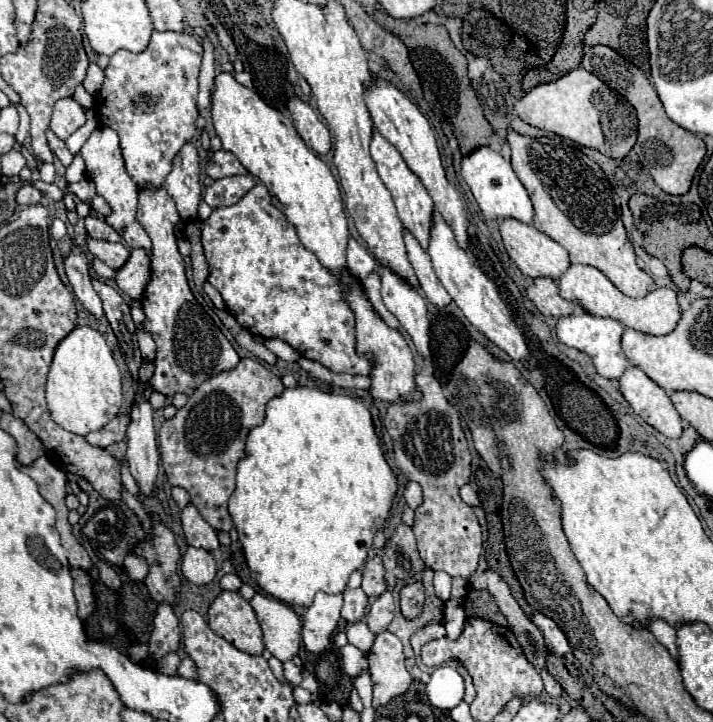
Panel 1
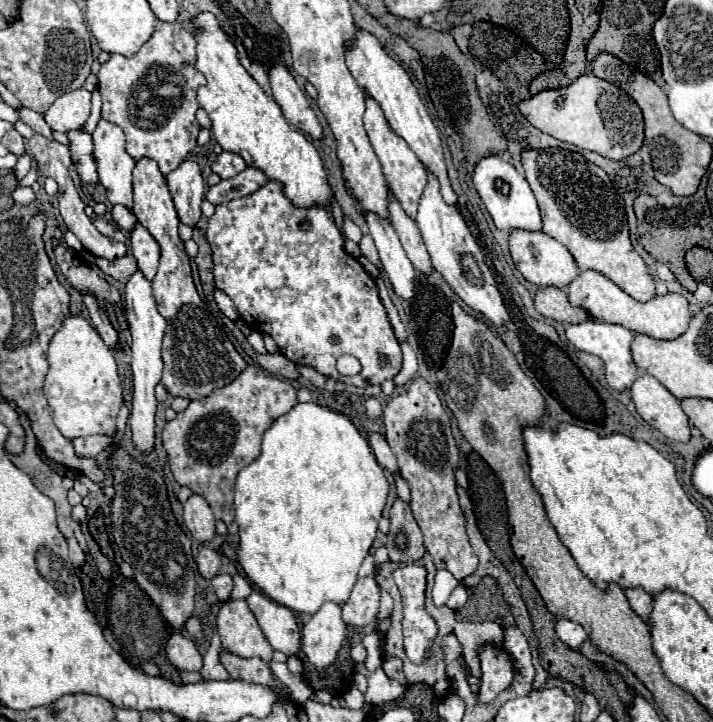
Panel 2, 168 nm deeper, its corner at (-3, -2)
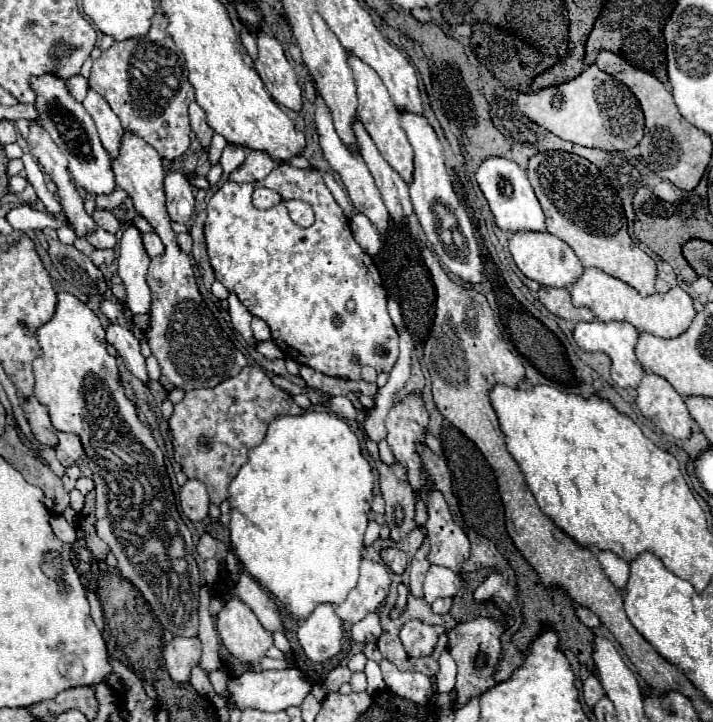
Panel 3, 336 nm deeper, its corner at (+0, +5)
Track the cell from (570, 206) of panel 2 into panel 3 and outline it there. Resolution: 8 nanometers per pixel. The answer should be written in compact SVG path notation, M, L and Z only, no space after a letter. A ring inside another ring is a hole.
M565 151L537 153L527 163L527 175L547 217L547 231L563 239L583 267L597 267L631 285L643 297L655 293L655 261L631 241L621 199L591 161Z

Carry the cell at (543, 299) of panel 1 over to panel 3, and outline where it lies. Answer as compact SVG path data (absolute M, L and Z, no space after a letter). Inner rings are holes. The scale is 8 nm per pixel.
M541 287L539 289L539 303L547 307L553 315L565 319L565 321L593 321L593 311L587 307L573 307L571 295L567 289L557 287Z

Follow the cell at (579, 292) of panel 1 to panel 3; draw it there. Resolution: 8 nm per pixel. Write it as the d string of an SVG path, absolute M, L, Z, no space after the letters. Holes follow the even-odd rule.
M589 267L571 287L571 299L575 307L589 307L597 319L601 321L627 321L637 331L647 331L655 337L677 337L687 331L689 323L695 317L691 297L681 289L673 287L667 293L653 293L649 297L641 297L631 285L603 273L601 269Z

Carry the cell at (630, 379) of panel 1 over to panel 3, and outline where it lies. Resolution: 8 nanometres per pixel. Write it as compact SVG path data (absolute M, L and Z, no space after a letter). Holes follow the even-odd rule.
M645 373L637 385L635 403L639 411L663 433L677 439L689 439L693 419L683 403L683 397L663 377Z

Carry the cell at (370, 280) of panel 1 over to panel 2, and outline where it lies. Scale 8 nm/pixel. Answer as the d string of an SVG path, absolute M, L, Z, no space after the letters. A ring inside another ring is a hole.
M404 342L404 344L402 344L402 352L404 352L404 364L402 364L402 370L394 376L394 384L396 384L396 386L406 384L406 382L408 382L408 380L412 380L412 378L416 376L416 372L418 372L416 354L414 354L414 350L410 348L410 344L408 344L408 342Z

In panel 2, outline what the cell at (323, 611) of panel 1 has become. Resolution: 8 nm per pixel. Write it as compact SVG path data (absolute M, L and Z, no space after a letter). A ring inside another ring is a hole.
M334 602L322 608L302 628L302 652L318 670L328 668L342 648L346 638L346 624L340 616L340 606Z

